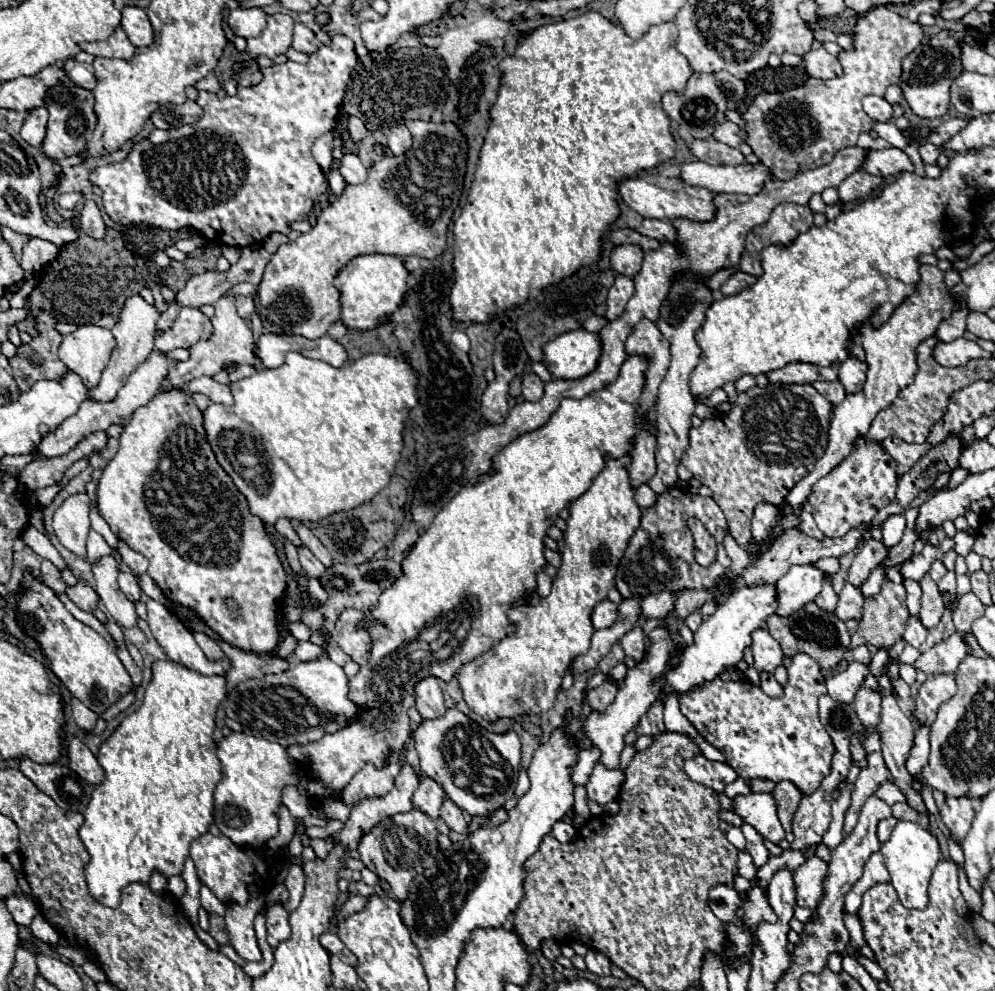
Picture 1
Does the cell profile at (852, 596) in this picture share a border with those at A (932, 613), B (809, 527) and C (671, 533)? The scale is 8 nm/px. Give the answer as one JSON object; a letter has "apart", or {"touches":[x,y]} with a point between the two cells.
{"A":"apart","B":"apart","C":"apart"}

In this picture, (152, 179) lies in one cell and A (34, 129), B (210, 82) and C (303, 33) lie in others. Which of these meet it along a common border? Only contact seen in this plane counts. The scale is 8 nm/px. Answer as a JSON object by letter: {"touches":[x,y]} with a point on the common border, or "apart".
{"A":"apart","B":{"touches":[207,91]},"C":{"touches":[314,51]}}

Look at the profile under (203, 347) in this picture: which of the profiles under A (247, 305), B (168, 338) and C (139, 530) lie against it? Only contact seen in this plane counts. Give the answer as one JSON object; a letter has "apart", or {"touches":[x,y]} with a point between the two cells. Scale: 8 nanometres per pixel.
{"A":{"touches":[237,312]},"B":{"touches":[206,337]},"C":{"touches":[173,389]}}

